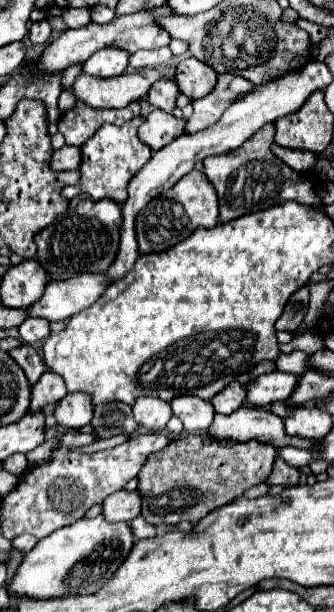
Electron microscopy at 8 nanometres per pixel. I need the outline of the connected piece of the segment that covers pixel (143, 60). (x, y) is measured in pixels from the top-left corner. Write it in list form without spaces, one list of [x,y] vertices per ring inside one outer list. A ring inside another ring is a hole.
[[[168,47],[156,49],[156,51],[136,51],[130,55],[130,67],[132,69],[142,69],[142,67],[158,67],[166,65],[166,61],[172,57]]]

